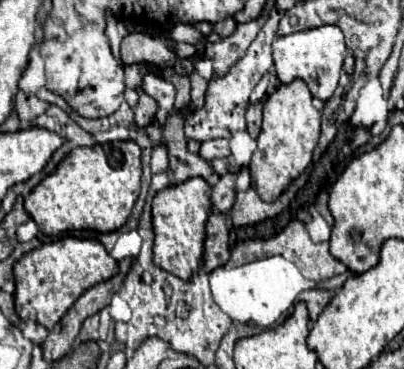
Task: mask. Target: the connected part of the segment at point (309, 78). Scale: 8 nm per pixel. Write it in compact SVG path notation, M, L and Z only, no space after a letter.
M333 24L279 36L273 42L273 62L277 68L279 82L291 82L295 78L301 78L309 86L311 94L323 102L329 100L337 88L345 54L347 50L343 44L343 32L339 26L333 26Z

